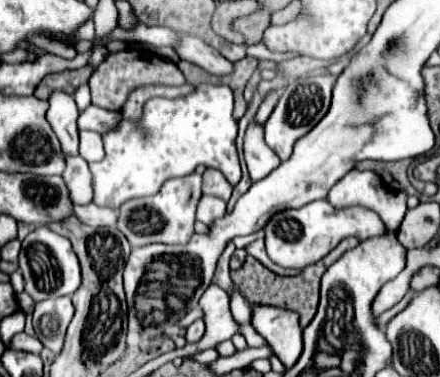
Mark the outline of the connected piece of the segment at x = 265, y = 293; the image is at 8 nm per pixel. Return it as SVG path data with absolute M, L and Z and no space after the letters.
M349 237L349 239L343 239L339 243L337 249L333 249L333 253L329 253L325 259L321 259L319 263L315 265L309 265L301 271L301 275L297 277L277 277L275 273L267 271L257 259L253 257L247 257L245 263L231 271L231 279L235 283L235 287L243 293L243 297L249 301L249 303L265 303L265 305L275 305L275 307L283 307L283 309L293 309L301 315L301 327L307 327L311 323L311 319L315 317L315 311L317 311L317 303L319 303L319 279L321 275L325 273L325 269L335 263L335 259L339 259L345 249L353 249L359 241Z

